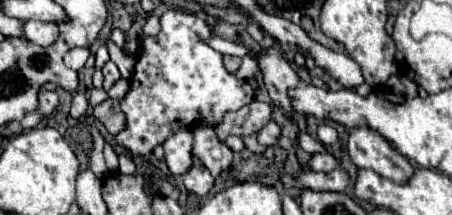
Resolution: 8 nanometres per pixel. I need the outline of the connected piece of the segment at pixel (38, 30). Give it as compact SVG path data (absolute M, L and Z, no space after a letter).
M27 21L25 23L25 37L41 47L49 47L59 37L59 27L55 23L43 23L43 21Z

